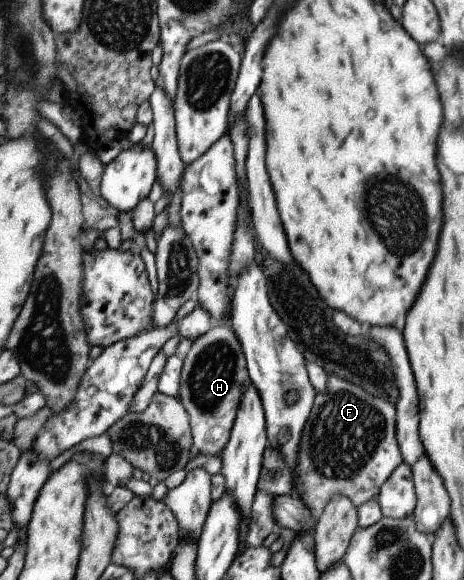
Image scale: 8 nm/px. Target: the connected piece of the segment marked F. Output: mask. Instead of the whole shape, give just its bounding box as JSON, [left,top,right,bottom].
[293,375,401,518]

